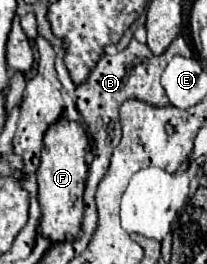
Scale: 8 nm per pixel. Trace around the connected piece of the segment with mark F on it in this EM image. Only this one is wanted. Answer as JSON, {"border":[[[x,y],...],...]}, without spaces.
{"border":[[[68,118],[56,120],[44,136],[44,148],[42,148],[42,158],[40,158],[40,168],[38,168],[38,202],[42,210],[42,220],[40,228],[42,234],[52,240],[52,242],[62,242],[62,240],[78,240],[82,230],[82,214],[84,214],[84,184],[88,176],[88,164],[86,164],[86,154],[90,148],[88,140],[88,126],[84,122],[72,122]]]}

